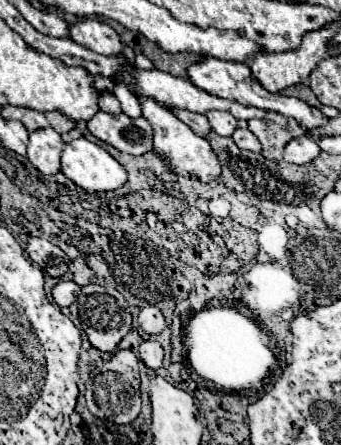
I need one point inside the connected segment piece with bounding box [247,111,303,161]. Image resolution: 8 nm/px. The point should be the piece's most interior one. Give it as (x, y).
(274, 131)

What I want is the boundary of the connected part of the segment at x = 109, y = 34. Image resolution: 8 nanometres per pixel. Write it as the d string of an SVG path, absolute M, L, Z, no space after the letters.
M79 19L69 25L69 39L101 55L119 55L121 39L117 31L99 19Z

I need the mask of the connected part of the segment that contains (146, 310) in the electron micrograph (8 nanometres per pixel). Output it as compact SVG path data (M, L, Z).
M147 305L139 311L139 325L143 331L147 331L149 335L155 335L159 331L165 329L165 317L159 311L159 307L155 305Z

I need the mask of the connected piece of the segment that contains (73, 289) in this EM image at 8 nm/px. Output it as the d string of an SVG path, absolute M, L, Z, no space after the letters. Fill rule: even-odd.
M59 281L51 295L59 307L69 307L75 301L79 291L81 291L81 287L75 281Z

